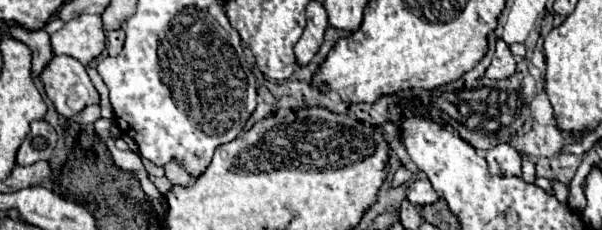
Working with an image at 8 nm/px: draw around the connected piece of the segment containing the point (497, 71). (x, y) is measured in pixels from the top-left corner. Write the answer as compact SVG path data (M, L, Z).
M498 40L496 54L492 58L492 64L486 70L486 76L494 78L494 80L504 80L504 78L510 78L514 72L516 72L516 60L514 60L510 48L506 46L506 42Z

